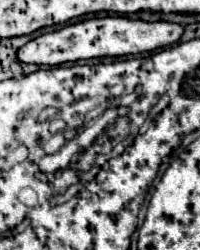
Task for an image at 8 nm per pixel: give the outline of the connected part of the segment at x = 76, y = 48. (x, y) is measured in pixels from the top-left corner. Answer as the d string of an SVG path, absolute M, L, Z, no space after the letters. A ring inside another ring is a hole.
M94 17L86 19L44 35L22 45L16 53L20 63L34 63L34 65L62 65L80 59L92 57L122 57L134 55L144 51L156 51L166 45L176 43L184 35L184 27L170 21L142 21L142 19L126 19L126 17Z

